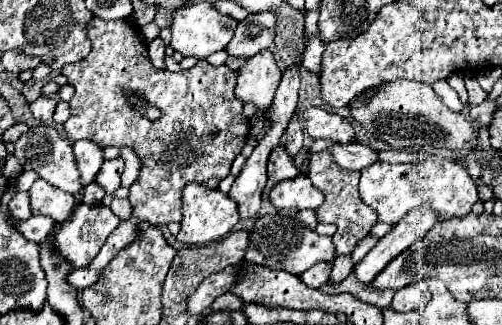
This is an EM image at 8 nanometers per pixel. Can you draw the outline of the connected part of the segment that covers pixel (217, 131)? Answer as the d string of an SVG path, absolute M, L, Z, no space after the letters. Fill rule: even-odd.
M93 17L87 25L87 37L91 39L91 53L89 57L63 65L61 73L69 79L69 85L75 87L75 95L69 101L71 105L71 117L65 121L63 129L71 141L87 139L101 147L121 147L127 145L135 151L135 155L141 161L141 171L137 181L129 187L129 203L133 207L133 213L129 219L121 221L119 227L107 237L103 249L99 255L85 267L85 269L73 269L67 277L73 289L81 291L89 285L93 285L99 275L103 273L103 267L109 265L109 261L125 249L129 243L133 243L137 237L141 237L141 223L149 223L153 227L169 225L171 221L181 221L181 191L187 183L199 183L209 189L219 187L219 183L229 175L233 159L241 153L247 137L249 137L249 121L243 117L243 103L235 99L233 89L237 85L237 71L229 69L227 65L211 65L205 59L199 59L195 67L189 71L177 71L171 73L167 69L157 69L147 53L145 39L141 37L141 31L137 25L129 23L127 19L117 21L101 21L99 17ZM123 89L133 89L135 93L145 95L145 99L161 111L161 117L155 121L149 121L147 117L131 111L127 101L123 99Z

